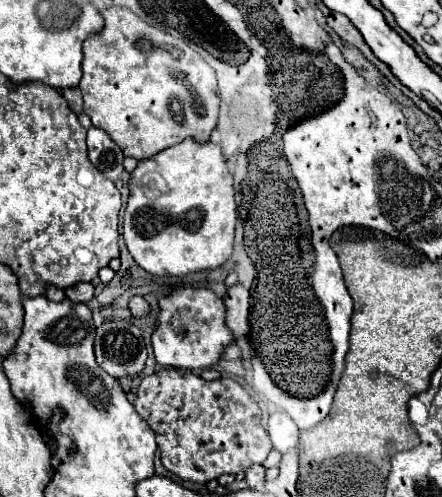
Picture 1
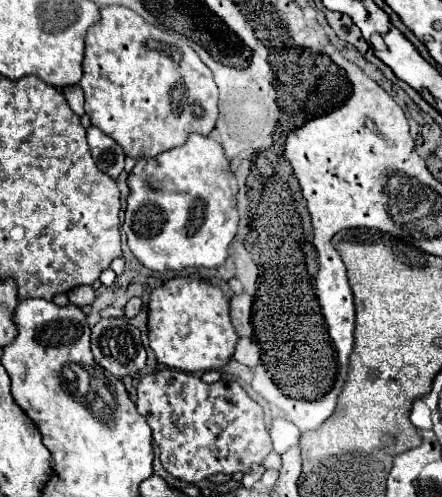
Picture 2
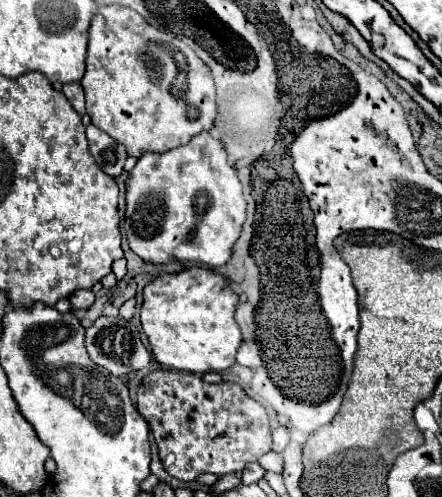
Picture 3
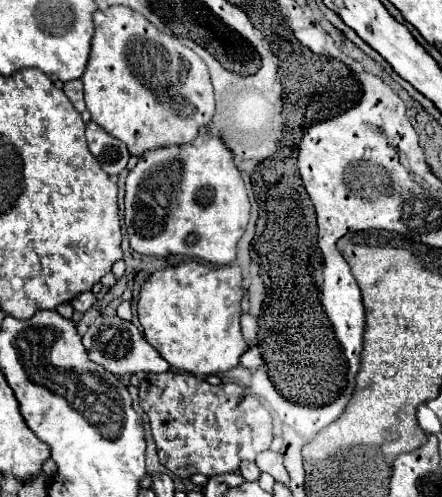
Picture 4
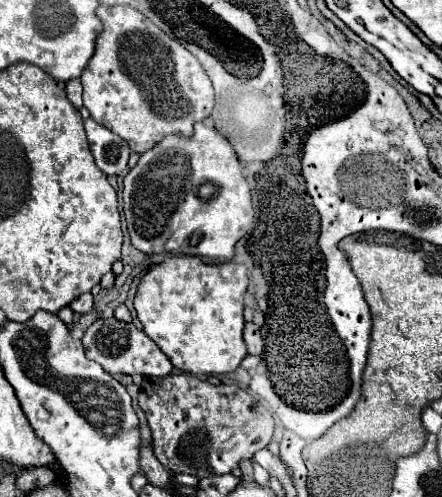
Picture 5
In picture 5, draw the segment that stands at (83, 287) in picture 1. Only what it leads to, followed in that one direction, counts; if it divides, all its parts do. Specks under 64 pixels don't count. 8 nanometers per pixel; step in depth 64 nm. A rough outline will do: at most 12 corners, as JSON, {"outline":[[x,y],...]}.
{"outline":[[90,292],[78,296],[70,304],[74,312],[90,312],[94,302]]}

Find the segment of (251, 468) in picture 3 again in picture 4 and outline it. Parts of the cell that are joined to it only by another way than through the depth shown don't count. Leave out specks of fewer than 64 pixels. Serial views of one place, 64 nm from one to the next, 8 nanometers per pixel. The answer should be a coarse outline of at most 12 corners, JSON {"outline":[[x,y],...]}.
{"outline":[[242,462],[244,480],[258,480],[260,468],[254,462]]}

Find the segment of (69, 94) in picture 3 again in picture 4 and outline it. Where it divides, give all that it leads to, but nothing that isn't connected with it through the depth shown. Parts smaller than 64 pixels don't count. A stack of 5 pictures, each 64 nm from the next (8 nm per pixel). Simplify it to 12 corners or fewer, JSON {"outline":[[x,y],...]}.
{"outline":[[82,82],[64,84],[64,92],[78,112],[84,112]]}

